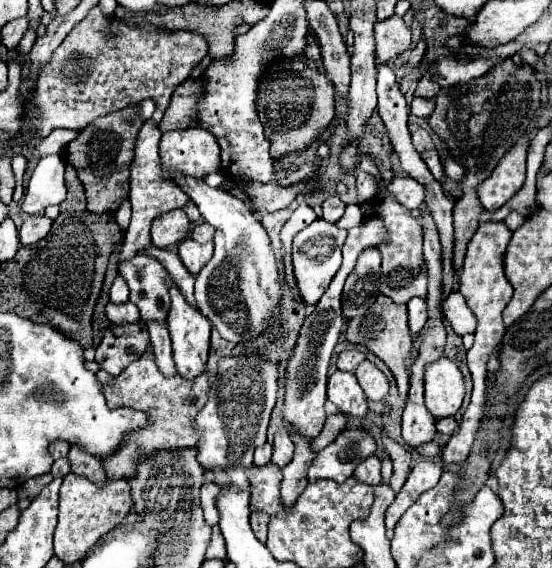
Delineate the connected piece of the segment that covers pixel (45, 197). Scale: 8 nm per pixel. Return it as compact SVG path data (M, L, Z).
M48 155L38 161L20 207L24 213L36 215L42 213L48 205L60 205L64 197L64 161L60 155Z

